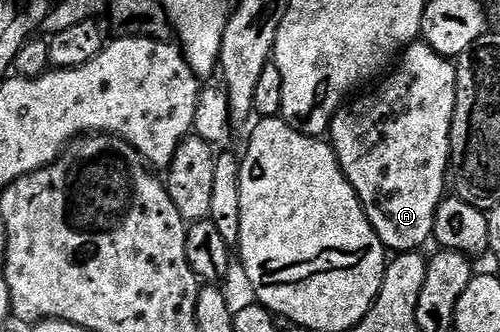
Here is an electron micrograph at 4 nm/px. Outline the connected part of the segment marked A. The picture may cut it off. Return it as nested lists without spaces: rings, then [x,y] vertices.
[[[418,41],[401,52],[392,71],[393,75],[384,76],[385,84],[374,95],[366,99],[354,98],[348,105],[342,106],[331,121],[327,139],[347,181],[359,197],[367,221],[375,229],[386,252],[420,252],[421,246],[433,239],[435,213],[447,195],[447,176],[451,171],[449,138],[457,100],[457,69],[446,56],[435,53],[435,49]]]

